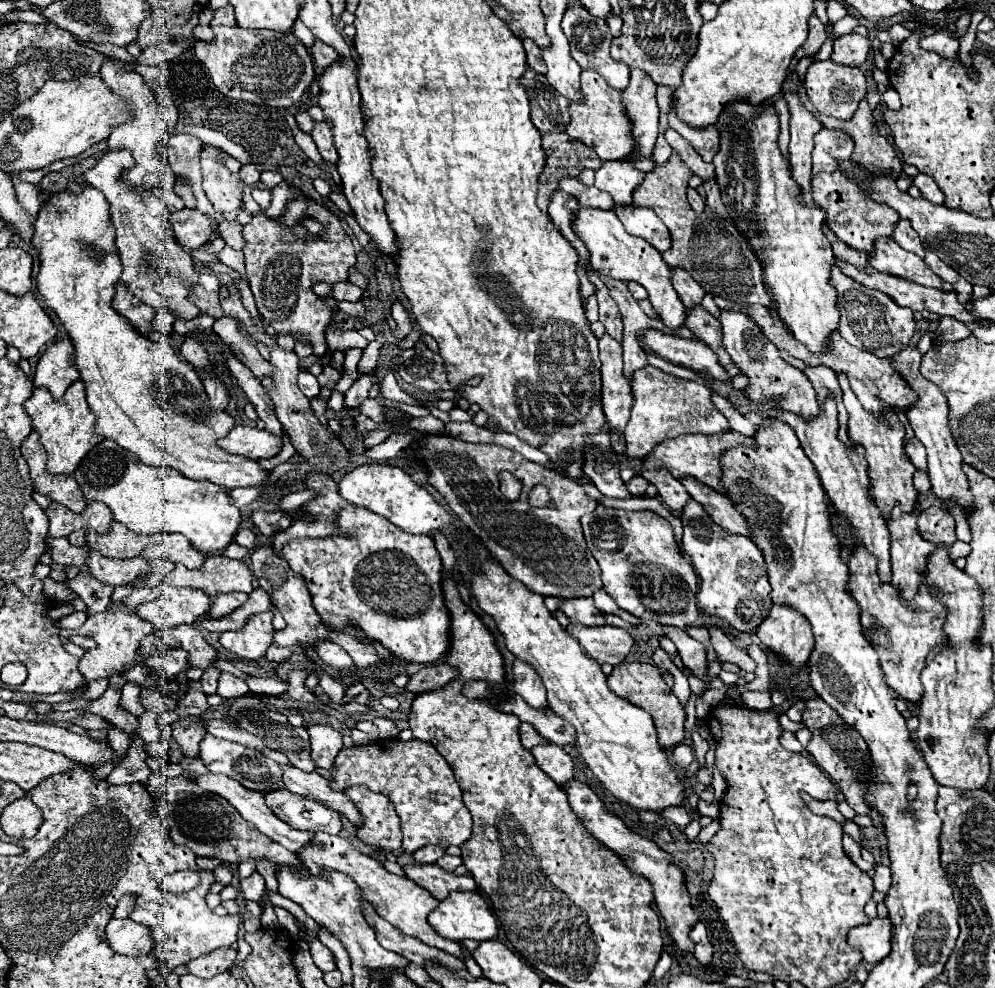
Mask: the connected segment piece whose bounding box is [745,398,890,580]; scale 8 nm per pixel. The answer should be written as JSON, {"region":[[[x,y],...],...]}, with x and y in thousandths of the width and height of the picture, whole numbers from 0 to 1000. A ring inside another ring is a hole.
{"region":[[[832,403],[828,407],[824,407],[824,417],[820,423],[804,423],[796,417],[789,417],[780,414],[773,414],[769,417],[752,417],[749,422],[758,430],[764,431],[765,426],[771,422],[782,423],[786,427],[790,427],[792,431],[798,433],[810,462],[814,464],[814,468],[818,470],[826,492],[832,500],[832,504],[836,506],[836,510],[842,514],[842,518],[858,532],[858,540],[860,545],[864,545],[870,555],[882,563],[884,567],[884,585],[886,587],[894,587],[894,543],[892,543],[892,534],[888,524],[884,522],[884,516],[876,510],[876,506],[872,506],[872,494],[874,494],[874,486],[872,486],[872,470],[868,466],[868,455],[862,449],[856,449],[854,453],[848,451],[848,447],[844,447],[844,443],[840,441],[842,435],[842,413],[840,413],[840,405]]]}

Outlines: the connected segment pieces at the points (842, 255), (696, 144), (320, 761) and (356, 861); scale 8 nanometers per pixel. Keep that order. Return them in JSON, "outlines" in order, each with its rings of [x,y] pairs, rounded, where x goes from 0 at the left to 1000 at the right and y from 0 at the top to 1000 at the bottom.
{"outlines":[[[[831,239],[835,246],[838,259],[856,267],[856,269],[862,269],[862,271],[870,271],[872,269],[872,257],[870,255],[862,255],[860,251],[856,251],[850,246],[846,245],[841,239]]],[[[673,105],[671,128],[677,130],[681,136],[685,136],[710,164],[716,164],[716,158],[722,152],[722,132],[718,128],[716,130],[691,130],[691,126],[679,121],[677,109],[679,109],[679,105]]],[[[326,733],[310,735],[312,755],[314,755],[314,769],[322,777],[334,777],[338,763],[344,759],[344,743]]],[[[318,842],[316,848],[314,848],[314,854],[306,854],[306,858],[302,858],[302,862],[297,862],[297,866],[304,870],[304,874],[310,879],[310,883],[314,887],[326,889],[328,881],[346,883],[348,887],[352,887],[364,899],[366,909],[380,919],[380,925],[386,931],[390,931],[392,935],[396,935],[406,945],[416,947],[416,949],[420,949],[422,953],[426,953],[430,957],[442,960],[442,962],[446,962],[446,964],[450,964],[454,968],[460,968],[460,970],[466,970],[464,964],[462,964],[460,953],[454,953],[450,949],[440,947],[434,941],[434,937],[430,935],[430,931],[428,931],[428,927],[440,917],[440,911],[432,903],[424,901],[416,891],[392,885],[380,870],[376,870],[376,868],[360,862],[344,846],[332,846],[332,844],[326,844],[326,842]]]]}

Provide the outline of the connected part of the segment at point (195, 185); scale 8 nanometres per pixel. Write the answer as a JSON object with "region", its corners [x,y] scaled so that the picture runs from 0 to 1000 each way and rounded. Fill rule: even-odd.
{"region":[[[173,136],[163,144],[161,154],[177,176],[187,178],[191,182],[195,198],[197,198],[197,211],[223,226],[224,216],[213,211],[213,206],[207,202],[205,192],[203,192],[203,174],[201,174],[201,164],[199,164],[201,150],[205,150],[205,144],[201,140],[193,136]]]}

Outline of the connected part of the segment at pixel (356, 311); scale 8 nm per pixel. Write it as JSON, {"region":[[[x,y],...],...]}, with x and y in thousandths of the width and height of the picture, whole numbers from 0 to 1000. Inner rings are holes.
{"region":[[[345,305],[340,308],[340,313],[344,314],[355,321],[365,321],[367,311],[363,306],[349,306]]]}

